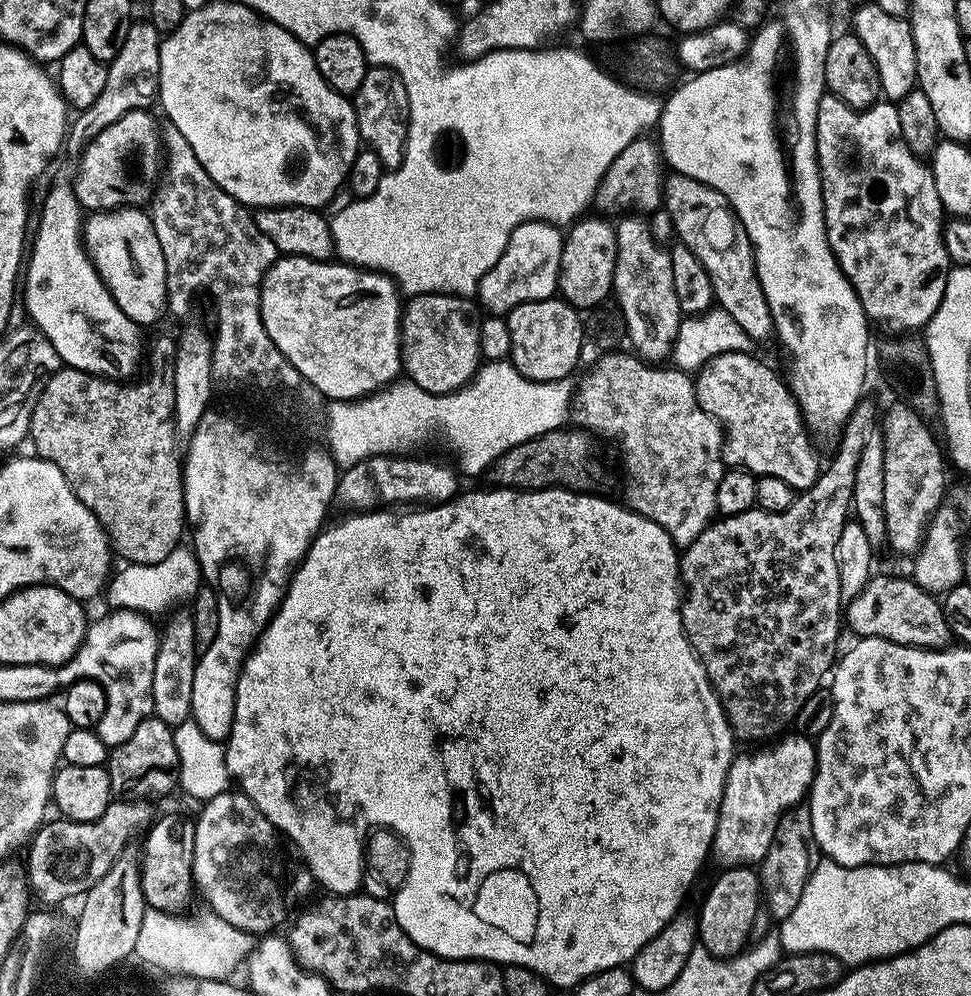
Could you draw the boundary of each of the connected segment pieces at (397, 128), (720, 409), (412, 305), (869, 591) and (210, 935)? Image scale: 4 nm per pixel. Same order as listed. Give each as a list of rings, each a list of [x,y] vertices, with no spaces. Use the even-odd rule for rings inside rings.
[[[372,66],[369,67],[366,78],[362,78],[362,86],[358,86],[356,95],[351,97],[360,139],[367,151],[378,154],[378,162],[382,162],[386,170],[395,170],[404,161],[404,147],[408,145],[408,125],[405,117],[396,113],[392,100],[403,101],[407,95],[406,86],[391,68]]]
[[[727,352],[726,354],[718,354],[714,358],[710,358],[708,362],[701,366],[695,373],[694,383],[696,386],[696,397],[698,402],[705,410],[712,414],[712,417],[720,424],[724,434],[724,463],[733,468],[746,468],[749,472],[755,472],[757,476],[769,476],[770,478],[782,478],[782,482],[786,482],[790,487],[797,490],[809,488],[816,481],[816,477],[822,471],[821,461],[816,461],[816,456],[812,453],[812,444],[808,441],[810,437],[809,429],[806,427],[804,417],[800,415],[800,407],[796,405],[796,400],[792,396],[792,391],[788,389],[785,377],[780,376],[768,364],[763,364],[760,360],[755,360],[755,355],[746,352]]]
[[[431,292],[425,296],[413,296],[403,305],[400,314],[400,363],[407,379],[422,386],[430,394],[457,392],[476,374],[482,363],[480,354],[480,321],[478,308],[471,299],[462,296],[443,296]]]
[[[873,575],[867,586],[847,603],[846,624],[857,632],[857,637],[873,636],[911,648],[943,650],[954,640],[943,603],[933,593],[919,588],[915,580],[903,580],[900,576]]]
[[[145,911],[138,933],[135,959],[145,960],[164,972],[172,972],[168,974],[193,976],[203,980],[228,980],[231,972],[247,961],[258,943],[253,933],[230,926],[230,922],[215,914],[208,914],[205,920],[187,920],[188,918],[184,914]]]

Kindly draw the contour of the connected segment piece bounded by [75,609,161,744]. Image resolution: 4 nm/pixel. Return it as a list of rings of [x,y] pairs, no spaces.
[[[115,609],[108,615],[89,623],[84,640],[76,651],[78,656],[92,656],[96,677],[107,694],[107,706],[120,716],[120,744],[126,742],[138,722],[153,715],[152,683],[154,660],[158,658],[161,633],[147,615],[135,610]]]

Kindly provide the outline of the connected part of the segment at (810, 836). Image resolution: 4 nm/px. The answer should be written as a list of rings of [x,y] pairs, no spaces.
[[[801,802],[786,814],[782,814],[782,818],[774,830],[770,850],[766,850],[763,860],[758,865],[762,900],[773,921],[784,921],[790,914],[790,910],[794,910],[794,906],[798,906],[798,898],[802,898],[802,890],[814,867],[812,852],[816,851],[816,839],[814,838],[814,826],[810,822],[810,810],[807,803]]]

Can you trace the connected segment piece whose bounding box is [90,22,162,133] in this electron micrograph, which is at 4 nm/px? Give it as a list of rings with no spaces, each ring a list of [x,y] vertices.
[[[133,22],[130,30],[126,30],[126,42],[122,42],[122,50],[108,64],[106,87],[98,94],[98,102],[90,109],[93,133],[106,130],[118,118],[127,112],[138,112],[151,109],[160,91],[160,42],[161,33],[150,22]]]

